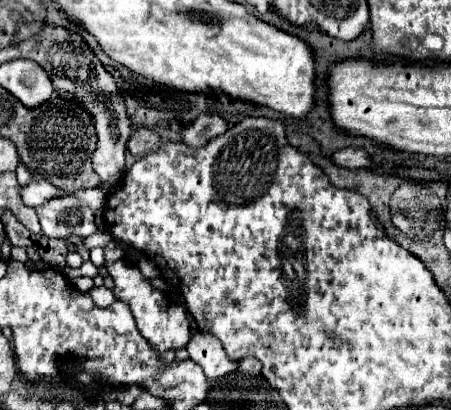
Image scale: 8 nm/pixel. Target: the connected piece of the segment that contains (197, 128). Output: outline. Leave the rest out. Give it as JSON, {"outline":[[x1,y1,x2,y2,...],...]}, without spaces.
{"outline":[[202,114,202,116,198,116,198,120,194,124,186,126,182,130,182,140,188,146,200,148,206,142,210,142,212,138,218,138,220,134,224,134,226,130,228,130,228,124,226,124,224,118]]}

